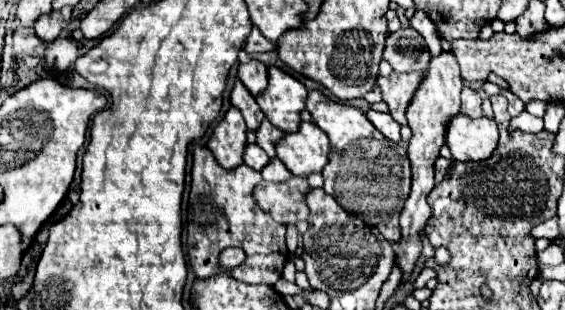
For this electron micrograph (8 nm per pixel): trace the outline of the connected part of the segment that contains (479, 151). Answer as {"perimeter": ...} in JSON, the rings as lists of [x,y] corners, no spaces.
{"perimeter":[[[456,116],[448,126],[446,144],[456,162],[482,162],[492,156],[498,146],[498,126],[494,120]]]}

